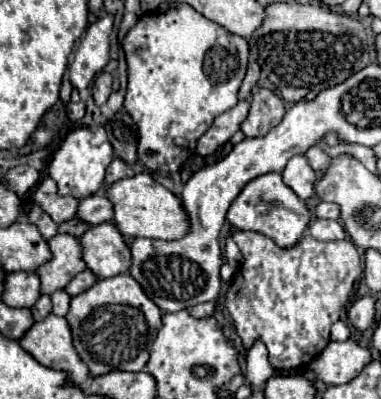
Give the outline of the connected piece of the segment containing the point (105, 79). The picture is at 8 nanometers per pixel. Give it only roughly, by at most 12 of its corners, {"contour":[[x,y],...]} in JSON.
{"contour":[[100,73],[92,85],[96,105],[104,105],[112,93],[110,73]]}

